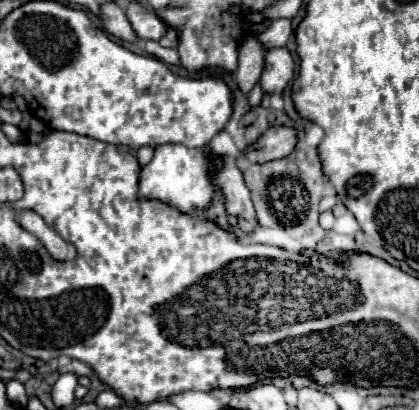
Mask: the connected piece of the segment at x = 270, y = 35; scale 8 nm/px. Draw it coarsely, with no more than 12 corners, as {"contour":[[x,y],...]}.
{"contour":[[277,18],[257,36],[265,48],[285,46],[291,20]]}

